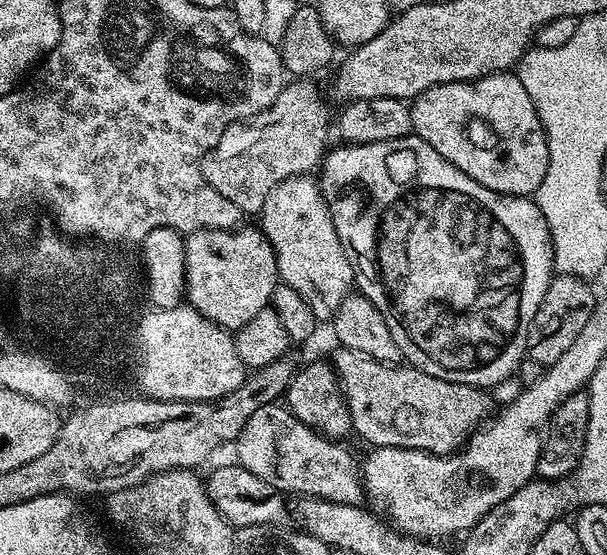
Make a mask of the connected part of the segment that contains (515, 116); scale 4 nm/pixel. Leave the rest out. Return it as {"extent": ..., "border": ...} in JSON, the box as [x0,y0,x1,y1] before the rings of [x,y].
{"extent":[410,72,550,197],"border":[[[492,72],[480,80],[439,84],[416,97],[410,107],[413,133],[474,182],[507,196],[531,197],[542,186],[550,150],[538,110],[519,75]]]}

